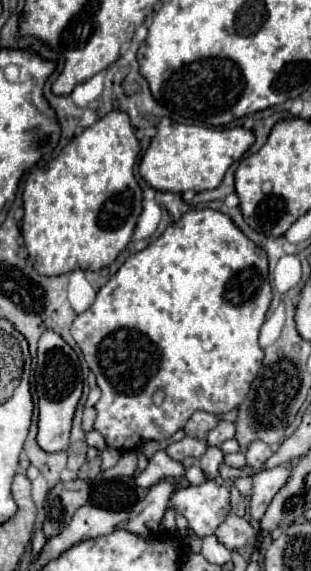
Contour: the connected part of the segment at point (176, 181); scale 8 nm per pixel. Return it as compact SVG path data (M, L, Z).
M164 117L156 127L156 135L150 141L148 151L140 161L142 179L156 191L184 193L184 191L208 191L216 189L226 169L238 161L254 143L254 133L244 127L212 129L198 125L180 125Z

